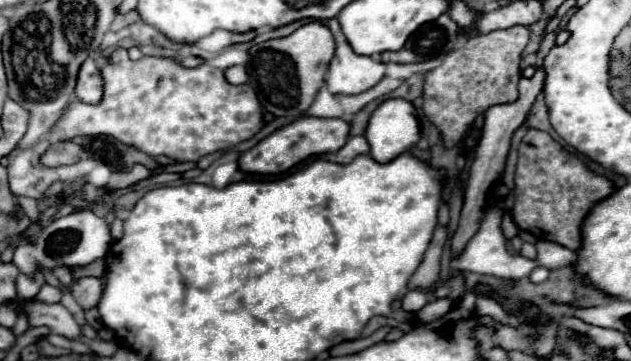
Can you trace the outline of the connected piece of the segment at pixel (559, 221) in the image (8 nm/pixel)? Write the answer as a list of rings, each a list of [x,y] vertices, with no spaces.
[[[529,129],[525,133],[525,137],[521,139],[519,161],[517,161],[517,169],[515,169],[515,203],[511,209],[511,217],[519,229],[533,233],[537,239],[555,241],[555,243],[575,251],[579,247],[579,239],[581,239],[581,231],[579,231],[581,221],[585,219],[585,215],[597,201],[609,197],[611,193],[613,193],[613,181],[609,181],[603,175],[593,173],[577,155],[563,149],[549,133],[539,131],[539,129]]]

